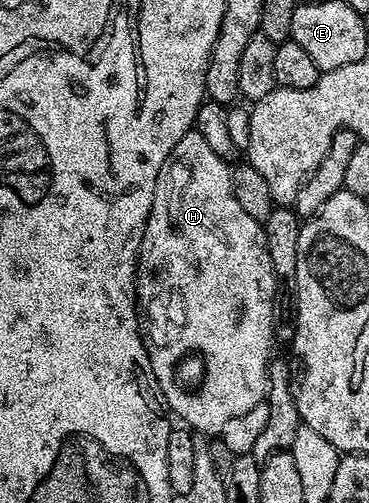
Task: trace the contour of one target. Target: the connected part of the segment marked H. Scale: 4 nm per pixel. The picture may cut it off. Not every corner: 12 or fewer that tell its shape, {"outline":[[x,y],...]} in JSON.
{"outline":[[199,133],[135,265],[153,375],[199,435],[264,404],[277,278]]}

